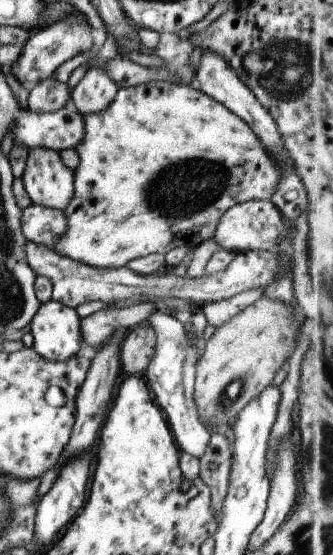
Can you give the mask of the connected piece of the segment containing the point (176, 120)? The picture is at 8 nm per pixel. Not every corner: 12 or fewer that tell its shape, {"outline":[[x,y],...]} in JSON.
{"outline":[[196,86],[82,116],[61,256],[194,249],[283,174]]}

